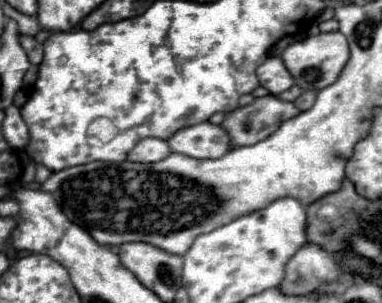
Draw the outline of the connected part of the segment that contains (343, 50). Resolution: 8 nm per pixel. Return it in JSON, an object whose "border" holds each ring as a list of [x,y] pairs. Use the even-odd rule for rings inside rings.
{"border":[[[329,32],[329,34],[315,34],[305,40],[293,42],[291,46],[285,48],[281,54],[281,60],[285,62],[289,74],[293,76],[295,84],[301,86],[303,90],[321,90],[337,80],[341,74],[343,66],[349,60],[349,44],[341,32]]]}

